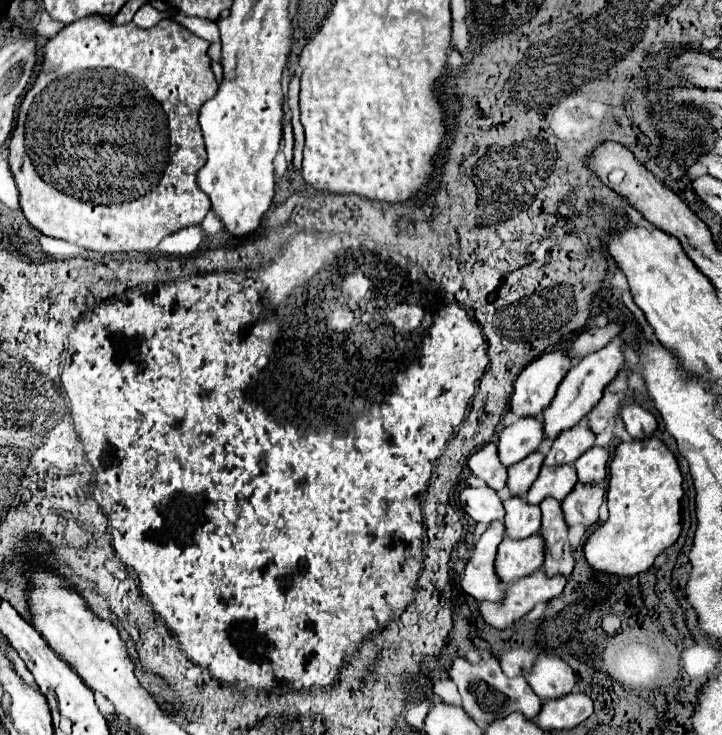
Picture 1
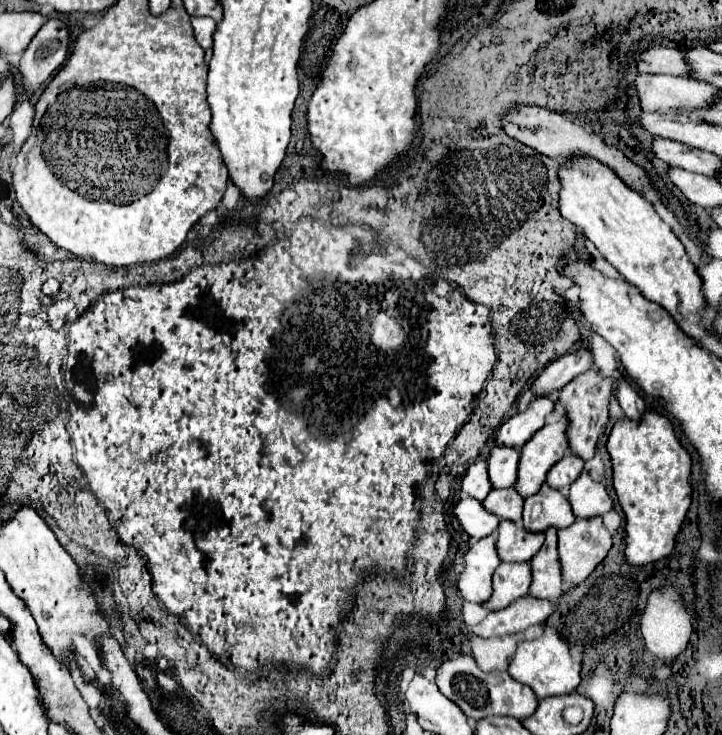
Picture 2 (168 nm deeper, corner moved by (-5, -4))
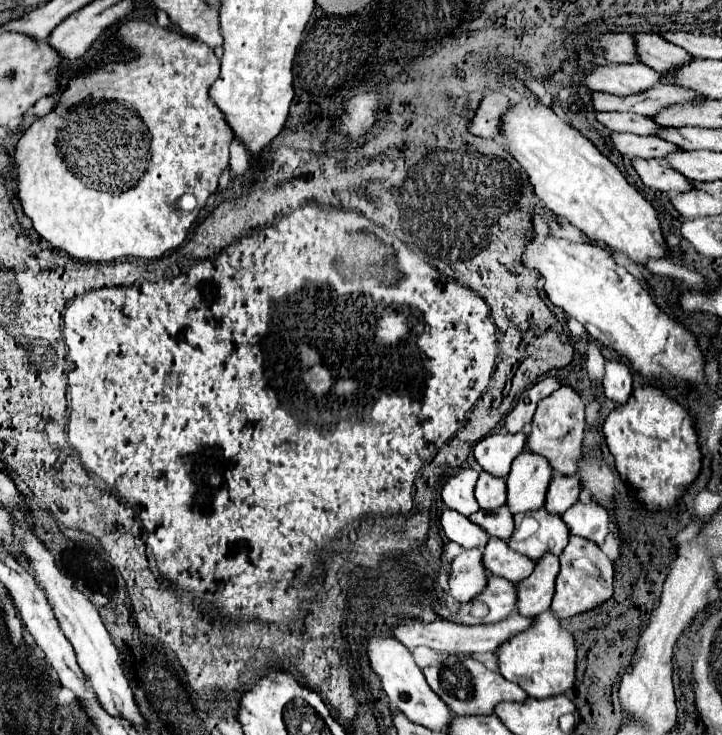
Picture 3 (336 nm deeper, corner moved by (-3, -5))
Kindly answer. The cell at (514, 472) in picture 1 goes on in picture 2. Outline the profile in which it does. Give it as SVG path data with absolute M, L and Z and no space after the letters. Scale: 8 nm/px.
M515 486L511 488L495 488L489 492L489 496L483 500L483 506L497 514L501 520L515 520L521 522L523 512L523 496L515 492Z

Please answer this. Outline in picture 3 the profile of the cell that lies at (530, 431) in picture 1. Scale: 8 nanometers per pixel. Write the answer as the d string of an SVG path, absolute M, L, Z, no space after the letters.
M481 471L475 487L475 499L481 507L481 511L495 511L501 505L505 505L505 479L487 475Z

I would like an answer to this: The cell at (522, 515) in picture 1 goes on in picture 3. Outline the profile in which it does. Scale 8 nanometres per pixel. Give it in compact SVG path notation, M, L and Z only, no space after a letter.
M489 539L483 549L483 565L491 575L503 577L515 585L527 579L535 567L533 561L521 553L511 551L509 545L501 539Z

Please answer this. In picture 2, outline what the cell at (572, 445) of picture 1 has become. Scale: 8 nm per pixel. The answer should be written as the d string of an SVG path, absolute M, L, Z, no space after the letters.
M571 452L571 454L563 456L563 460L559 460L559 464L555 464L551 468L551 472L547 472L547 484L551 488L565 490L579 478L579 474L583 472L583 466L585 466L585 462L579 460L579 456L573 456L573 452Z

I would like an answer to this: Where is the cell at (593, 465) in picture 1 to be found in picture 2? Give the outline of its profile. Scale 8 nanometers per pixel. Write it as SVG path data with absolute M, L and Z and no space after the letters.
M587 470L579 476L579 480L575 480L575 484L571 484L569 502L577 518L603 516L613 506L605 486L599 480L593 480Z

